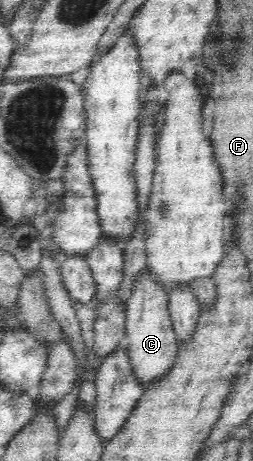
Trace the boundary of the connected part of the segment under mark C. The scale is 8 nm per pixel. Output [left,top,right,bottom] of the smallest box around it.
[124,267,179,392]

